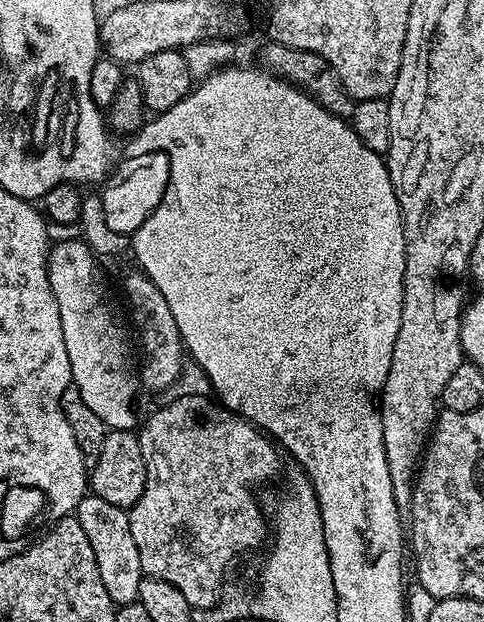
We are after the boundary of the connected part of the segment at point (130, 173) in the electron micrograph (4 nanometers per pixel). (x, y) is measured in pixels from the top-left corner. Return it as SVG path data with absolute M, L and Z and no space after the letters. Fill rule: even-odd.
M145 142L142 150L144 152L134 154L122 162L120 160L103 185L101 195L104 204L104 220L107 221L108 228L111 228L112 232L120 232L127 236L133 235L143 226L144 220L151 215L163 199L168 176L171 174L168 147L154 146Z

